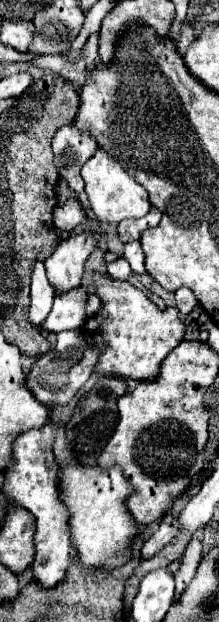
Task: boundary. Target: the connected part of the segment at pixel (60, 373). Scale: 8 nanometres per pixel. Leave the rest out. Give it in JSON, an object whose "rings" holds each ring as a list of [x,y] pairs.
{"rings":[[[81,330],[59,332],[55,336],[57,336],[55,350],[49,350],[47,354],[43,354],[41,358],[35,360],[35,364],[31,368],[31,374],[27,378],[27,386],[37,396],[37,400],[41,400],[43,404],[65,406],[73,400],[73,396],[83,388],[83,384],[93,374],[93,368],[99,360],[99,354],[95,352],[95,348],[85,344]]]}

